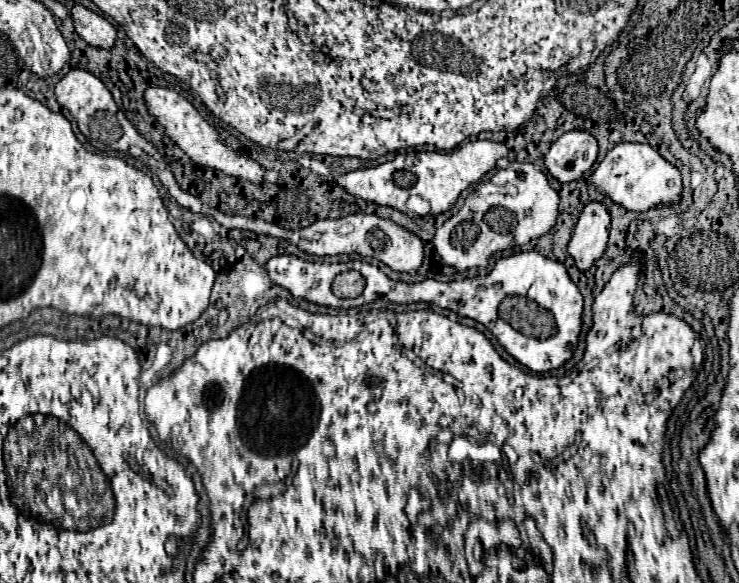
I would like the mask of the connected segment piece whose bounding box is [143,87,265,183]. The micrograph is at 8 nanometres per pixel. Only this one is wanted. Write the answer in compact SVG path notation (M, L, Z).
M147 87L145 93L143 93L143 99L145 99L145 105L147 105L149 115L155 117L155 121L165 129L165 133L167 133L197 165L223 171L223 173L227 173L227 175L231 175L231 177L237 177L237 179L243 179L243 181L263 183L265 169L263 169L255 159L251 159L249 155L227 147L227 145L223 143L219 131L217 131L213 125L209 125L209 123L201 117L201 113L193 107L193 103L189 103L189 101L187 101L185 97L181 97L177 91L167 89L167 87Z

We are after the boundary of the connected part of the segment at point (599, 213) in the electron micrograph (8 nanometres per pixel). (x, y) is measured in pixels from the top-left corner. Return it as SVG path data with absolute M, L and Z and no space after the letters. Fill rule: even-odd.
M591 201L581 211L569 241L569 255L575 259L581 271L587 271L605 251L611 229L611 217L603 203Z

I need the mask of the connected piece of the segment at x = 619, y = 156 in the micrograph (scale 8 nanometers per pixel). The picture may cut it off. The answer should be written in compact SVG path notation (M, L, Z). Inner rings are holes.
M619 143L599 163L591 177L593 185L611 197L617 205L629 211L649 211L653 207L677 205L681 201L681 173L675 165L665 161L651 145Z

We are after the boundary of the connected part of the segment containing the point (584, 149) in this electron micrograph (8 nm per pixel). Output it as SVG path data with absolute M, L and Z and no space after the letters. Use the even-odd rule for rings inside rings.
M573 129L563 133L545 155L545 165L549 173L559 183L569 183L581 179L583 173L591 169L599 153L597 139L593 133L583 129Z

